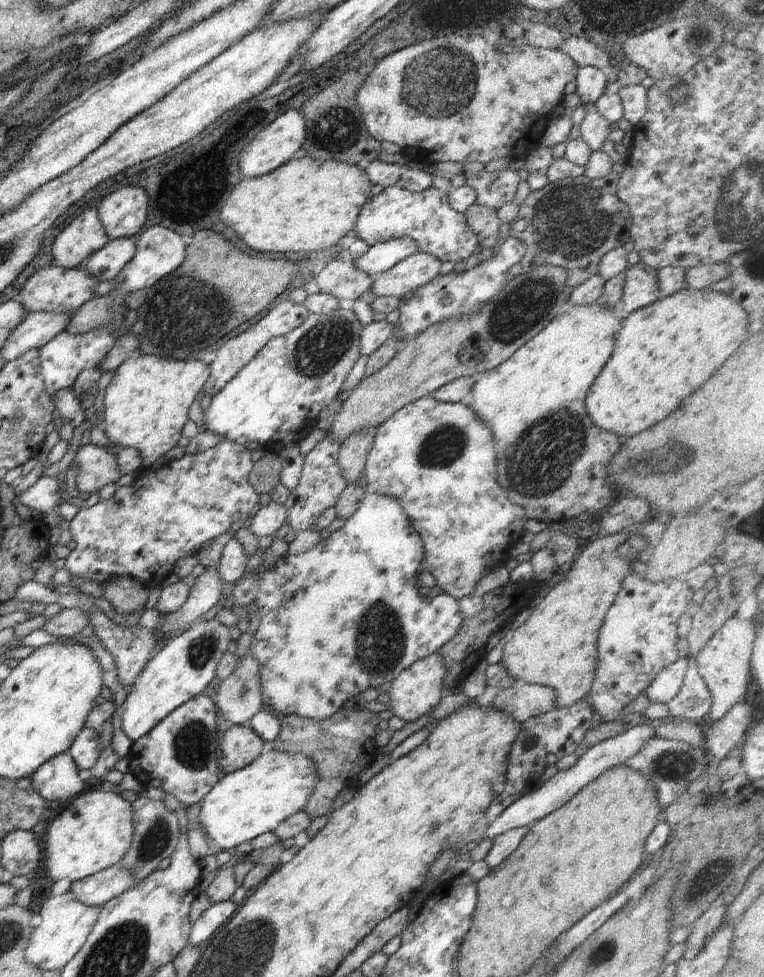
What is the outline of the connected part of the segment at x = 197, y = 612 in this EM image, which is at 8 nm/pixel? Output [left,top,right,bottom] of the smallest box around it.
[152,567,222,646]

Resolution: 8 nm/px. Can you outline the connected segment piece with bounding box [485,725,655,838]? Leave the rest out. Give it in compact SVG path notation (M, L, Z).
M637 725L617 737L603 740L588 748L576 761L574 766L558 772L547 781L540 783L537 789L518 797L507 806L491 823L485 832L486 838L494 838L512 829L531 826L564 806L573 796L576 796L588 783L604 774L608 769L618 767L632 755L635 755L652 737L653 728L648 725Z

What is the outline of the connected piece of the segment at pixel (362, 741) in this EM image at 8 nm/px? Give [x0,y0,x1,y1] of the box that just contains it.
[268,707,382,819]

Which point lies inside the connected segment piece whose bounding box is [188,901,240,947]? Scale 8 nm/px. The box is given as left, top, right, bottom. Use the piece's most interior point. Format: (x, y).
(217, 914)

